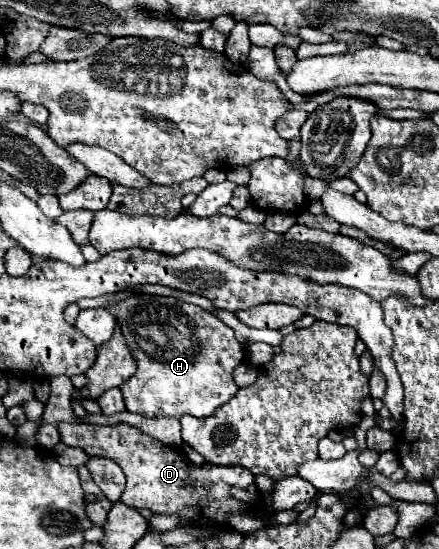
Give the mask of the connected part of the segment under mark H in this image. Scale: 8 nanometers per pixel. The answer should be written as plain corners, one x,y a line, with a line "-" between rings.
129,295
125,299
107,303
105,309
115,315
127,347
137,361
135,375
119,387
125,397
127,411
149,419
179,419
187,413
193,417
209,417
219,405
227,403
239,391
239,385
233,381
233,371
245,361
245,347
237,341
233,329
217,319
211,311
205,311
193,303
179,301
175,297
157,295

